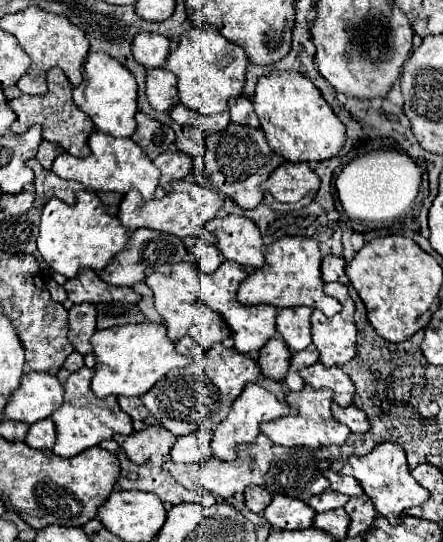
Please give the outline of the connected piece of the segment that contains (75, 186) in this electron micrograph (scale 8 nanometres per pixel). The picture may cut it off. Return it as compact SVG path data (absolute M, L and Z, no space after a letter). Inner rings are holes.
M28 159L28 167L36 175L36 179L34 179L34 187L36 187L34 205L38 209L42 209L46 205L46 201L52 199L52 197L58 197L58 199L62 199L68 205L72 205L76 201L74 195L76 195L76 191L82 189L80 183L74 183L74 181L66 181L66 179L56 177L52 171L44 169L36 159Z

